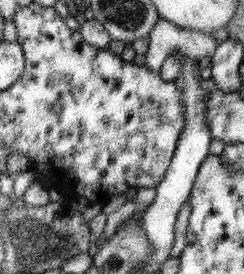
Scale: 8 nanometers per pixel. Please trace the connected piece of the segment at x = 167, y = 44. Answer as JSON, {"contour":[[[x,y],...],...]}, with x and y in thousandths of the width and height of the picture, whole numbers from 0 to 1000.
{"contour":[[[648,66],[639,91],[611,120],[611,172],[590,201],[607,252],[648,263],[672,223],[717,190],[750,197],[762,212],[824,215],[869,208],[889,153],[861,124],[779,106],[730,102],[689,73]]]}

